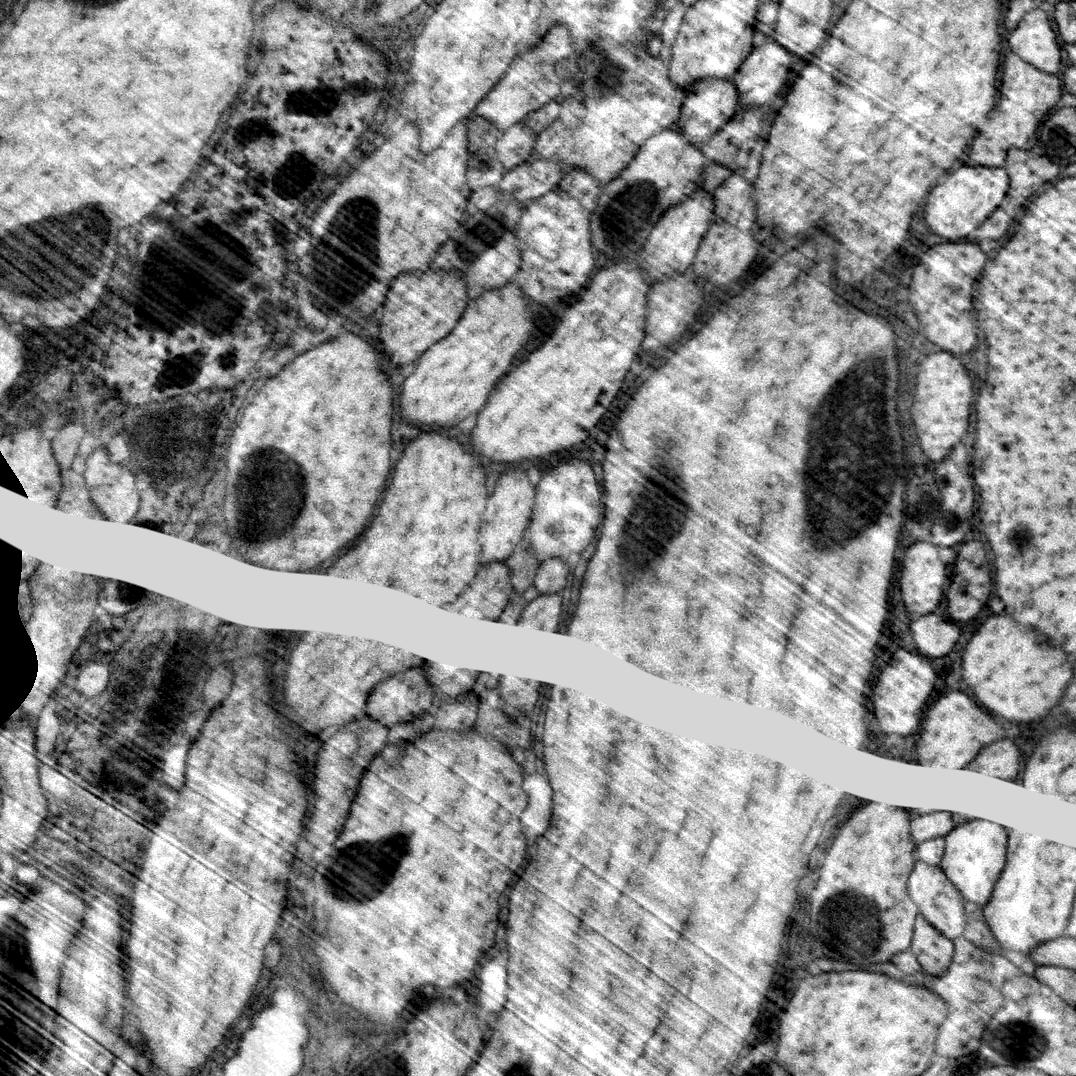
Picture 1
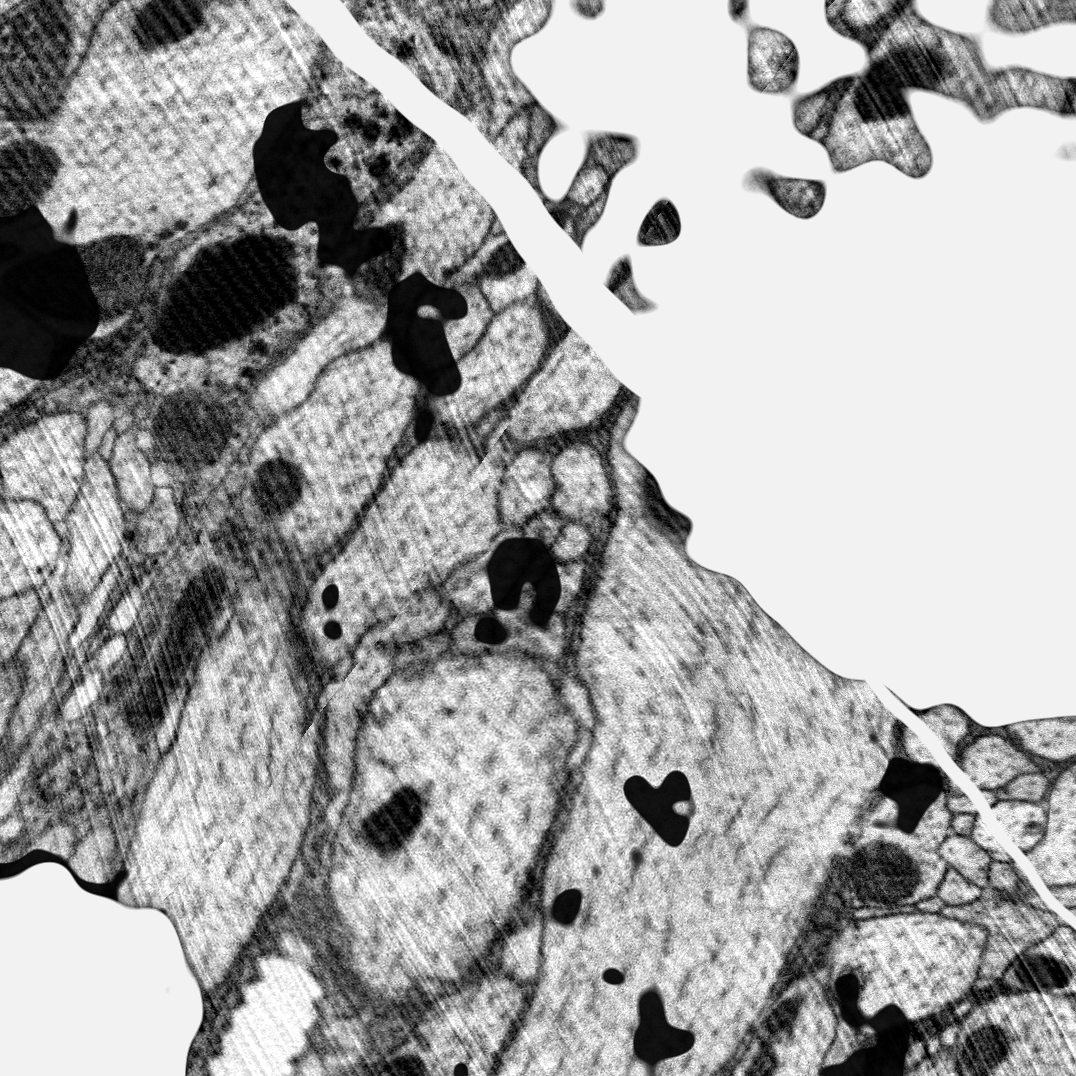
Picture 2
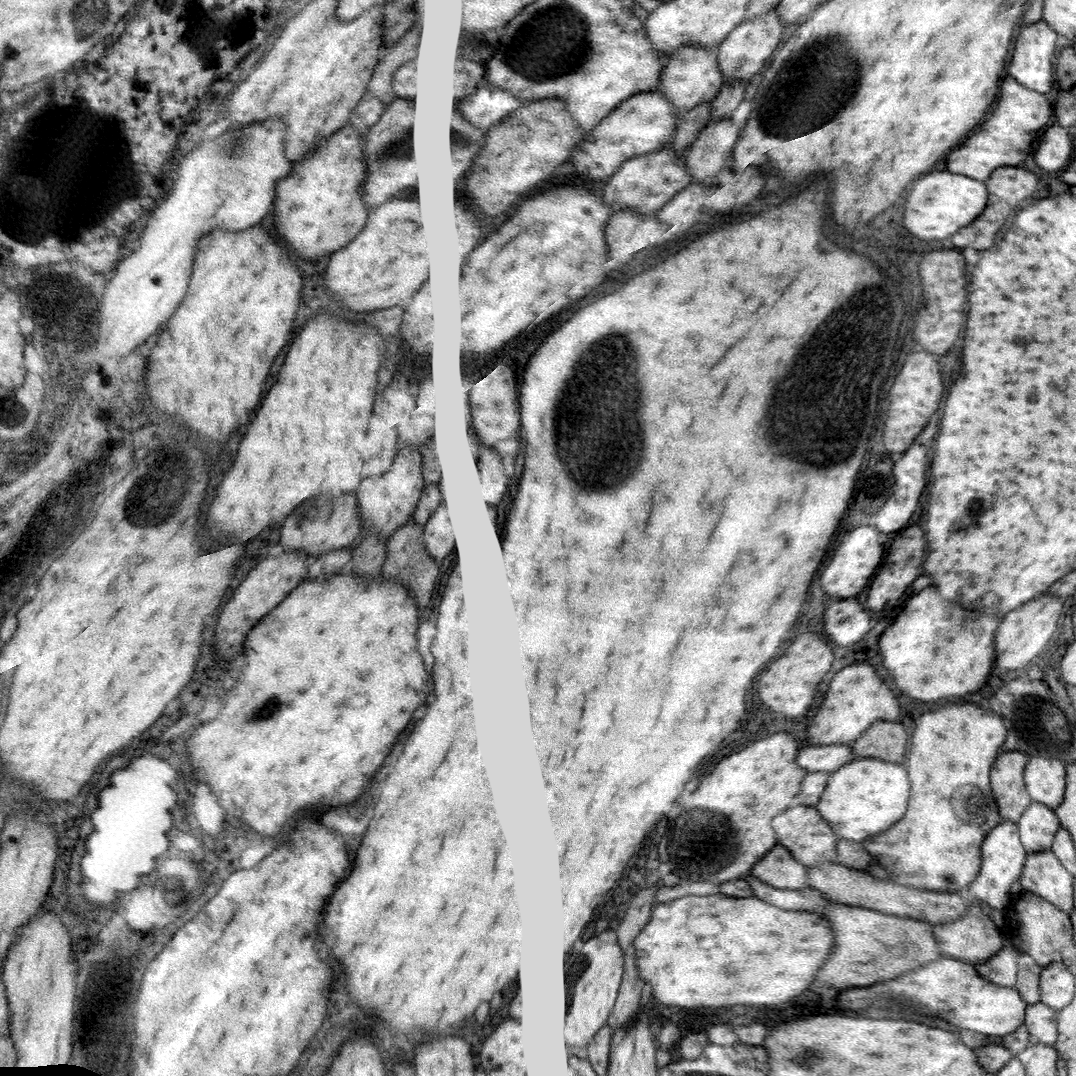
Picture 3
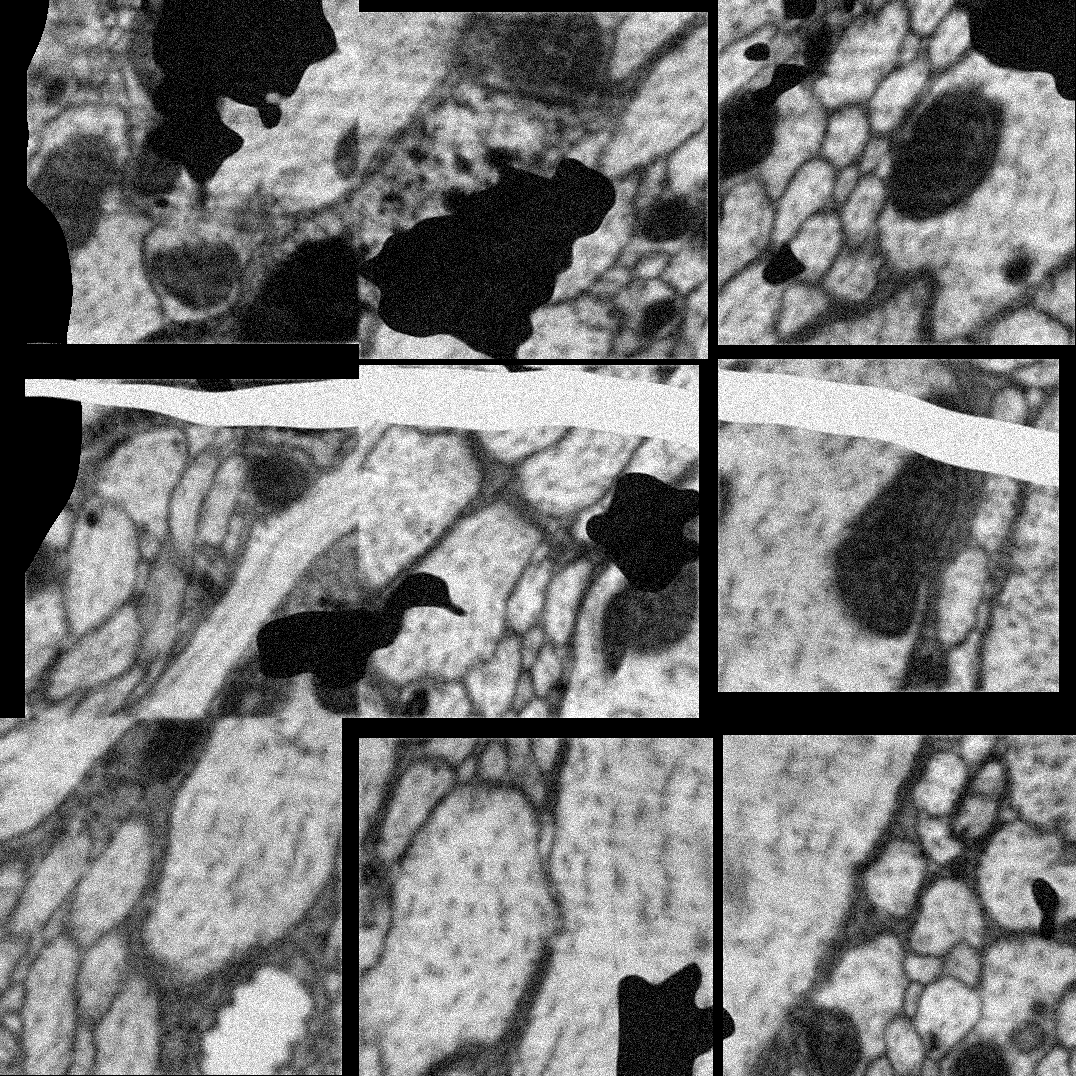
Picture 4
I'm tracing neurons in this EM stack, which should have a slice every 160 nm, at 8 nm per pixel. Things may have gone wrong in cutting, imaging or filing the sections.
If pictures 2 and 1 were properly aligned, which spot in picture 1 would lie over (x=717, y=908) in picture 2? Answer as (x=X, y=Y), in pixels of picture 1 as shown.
(x=679, y=952)

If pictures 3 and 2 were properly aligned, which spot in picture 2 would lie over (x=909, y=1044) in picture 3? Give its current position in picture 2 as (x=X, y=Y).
(x=1051, y=1009)

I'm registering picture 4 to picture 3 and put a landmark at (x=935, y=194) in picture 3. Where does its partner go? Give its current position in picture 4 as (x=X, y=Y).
(x=1014, y=335)

